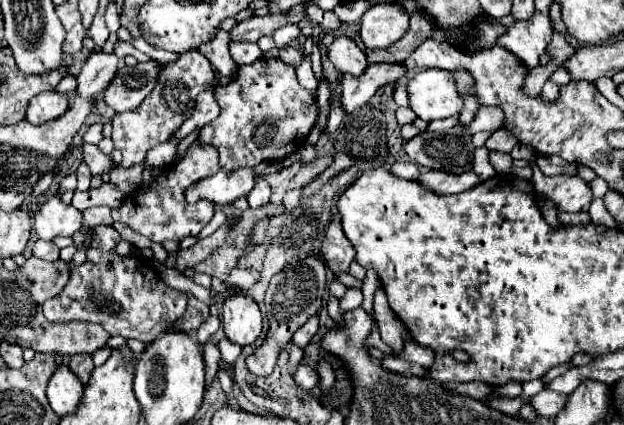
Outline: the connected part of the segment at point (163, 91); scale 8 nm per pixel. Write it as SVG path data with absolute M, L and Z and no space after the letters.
M187 51L179 55L179 59L171 65L165 65L165 71L159 77L157 87L147 95L147 99L139 105L137 111L117 113L111 121L113 125L113 143L123 153L123 161L119 167L133 167L145 161L145 155L151 147L163 143L169 139L187 115L191 115L191 107L195 105L195 97L201 89L207 89L217 79L217 73L213 71L211 63L199 53L199 51Z

